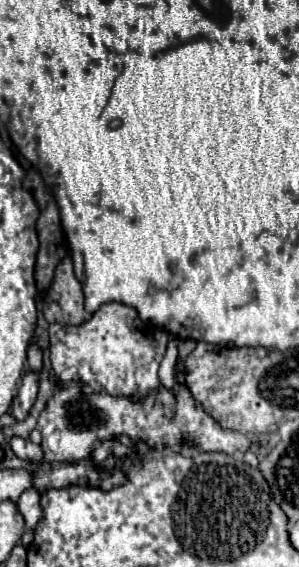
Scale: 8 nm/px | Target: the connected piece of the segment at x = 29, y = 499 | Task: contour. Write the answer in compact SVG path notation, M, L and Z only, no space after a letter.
M32 489L32 491L24 491L24 495L20 495L20 499L16 503L20 509L20 515L26 521L26 533L22 535L24 547L28 547L28 543L32 541L36 521L40 519L40 503L38 501L40 501L40 497L36 495L36 489Z

